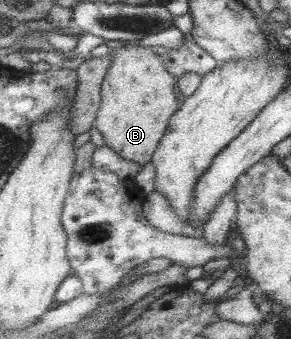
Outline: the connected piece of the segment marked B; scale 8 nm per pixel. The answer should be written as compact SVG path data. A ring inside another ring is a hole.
M137 41L120 48L110 48L109 58L111 64L101 83L101 104L93 126L101 132L109 148L114 149L124 159L135 161L142 167L151 161L153 153L157 150L168 127L170 118L181 107L174 94L174 85L176 85L177 79L168 73L159 53L156 53L152 46L143 47Z

